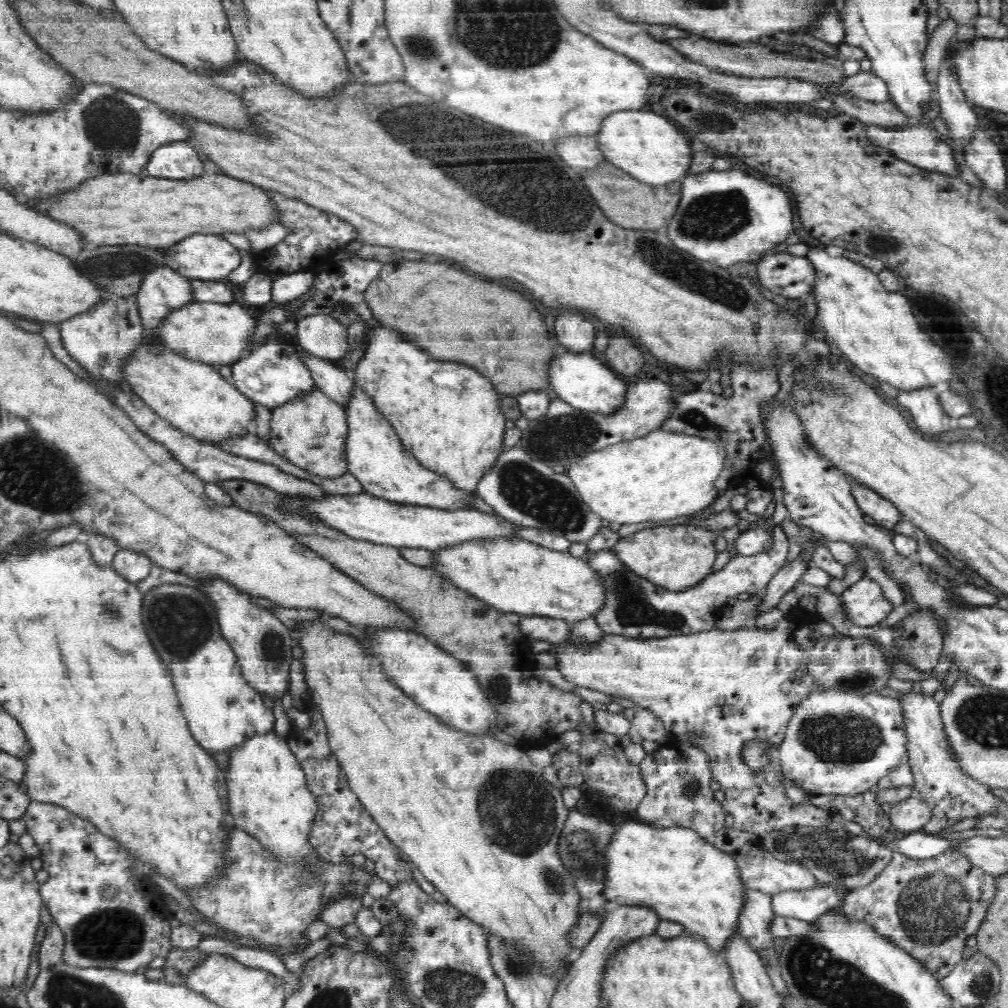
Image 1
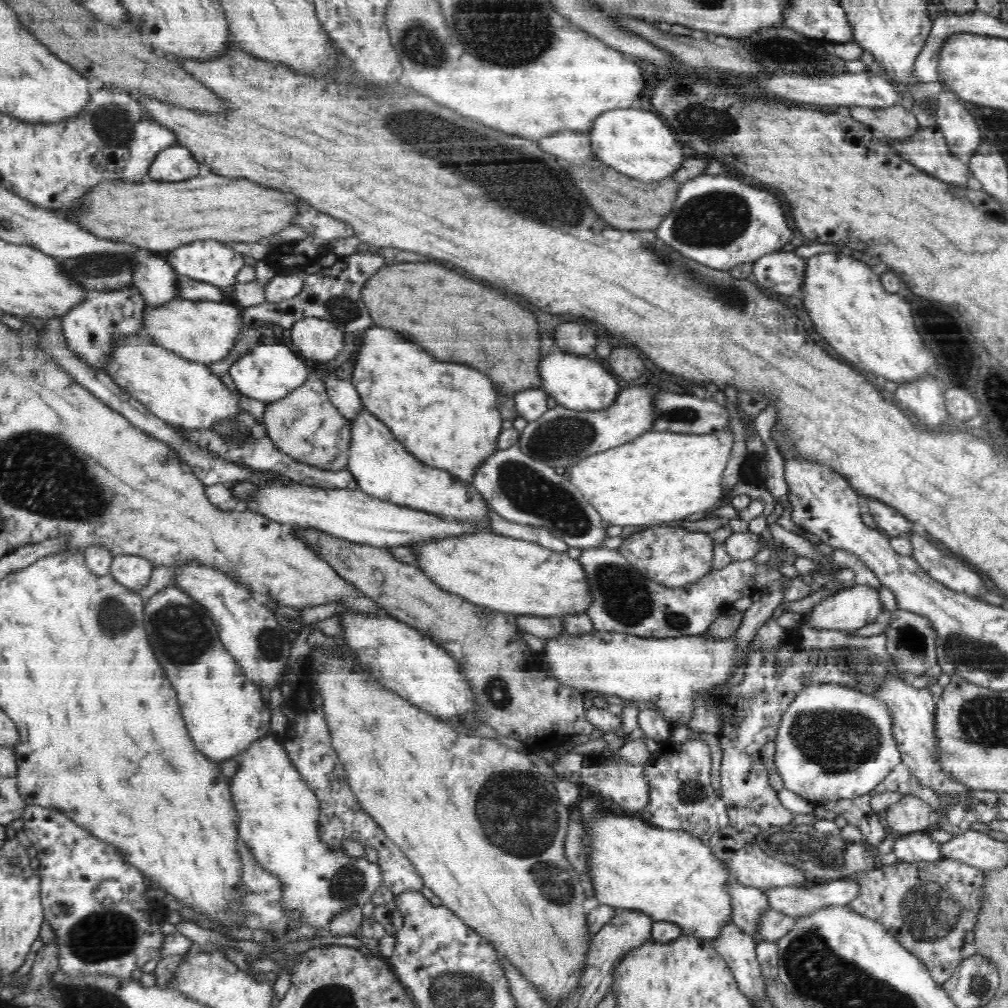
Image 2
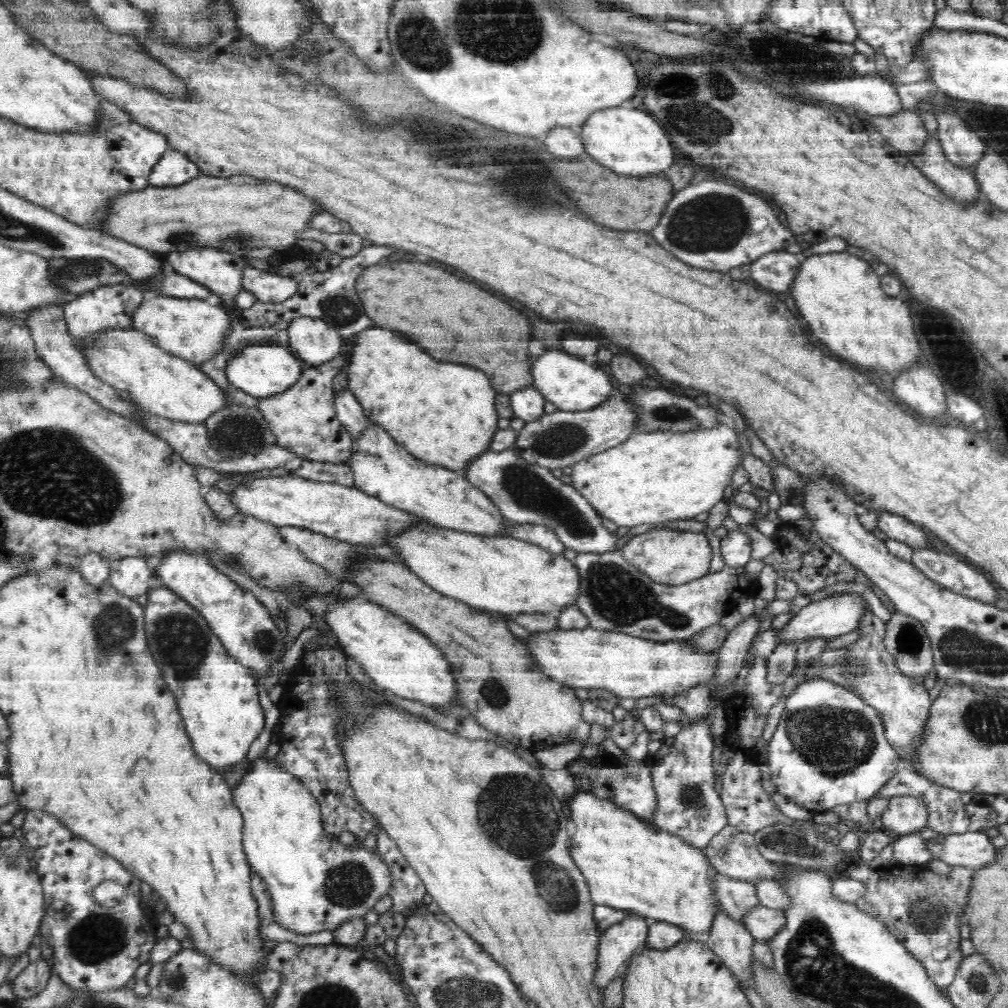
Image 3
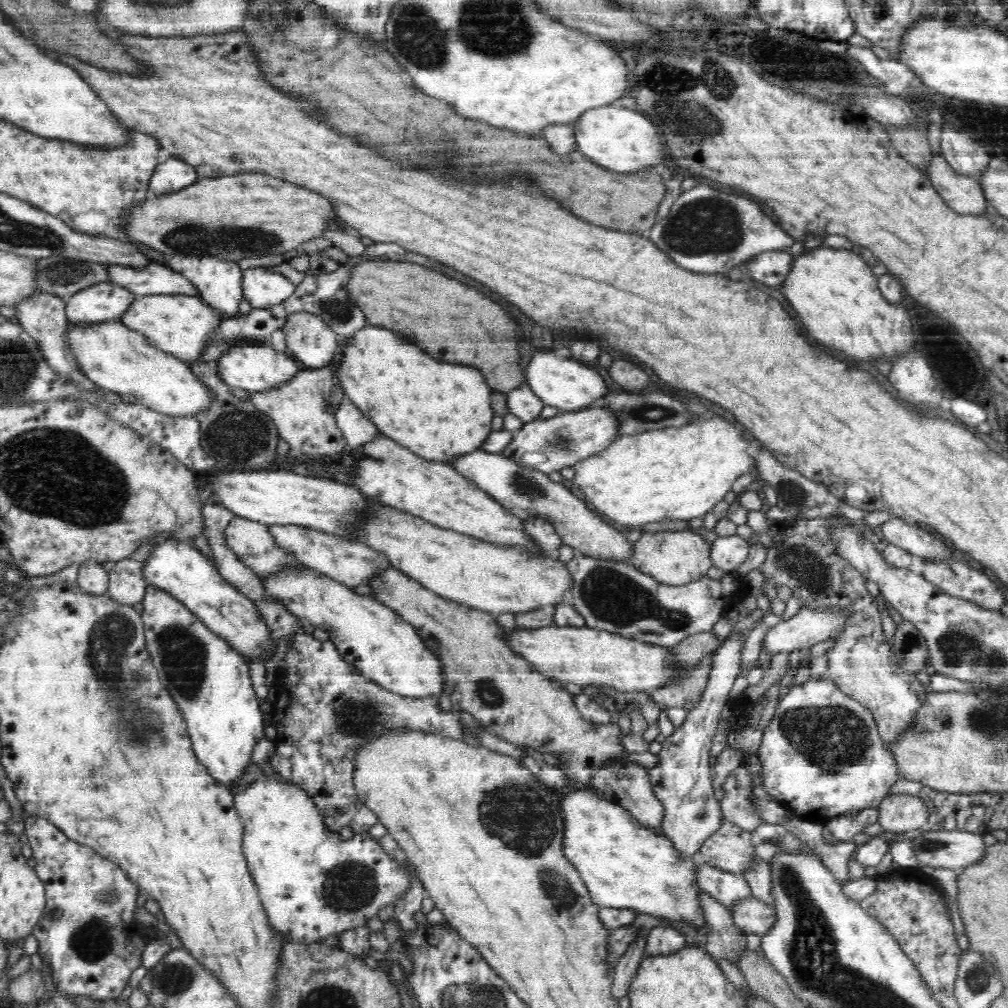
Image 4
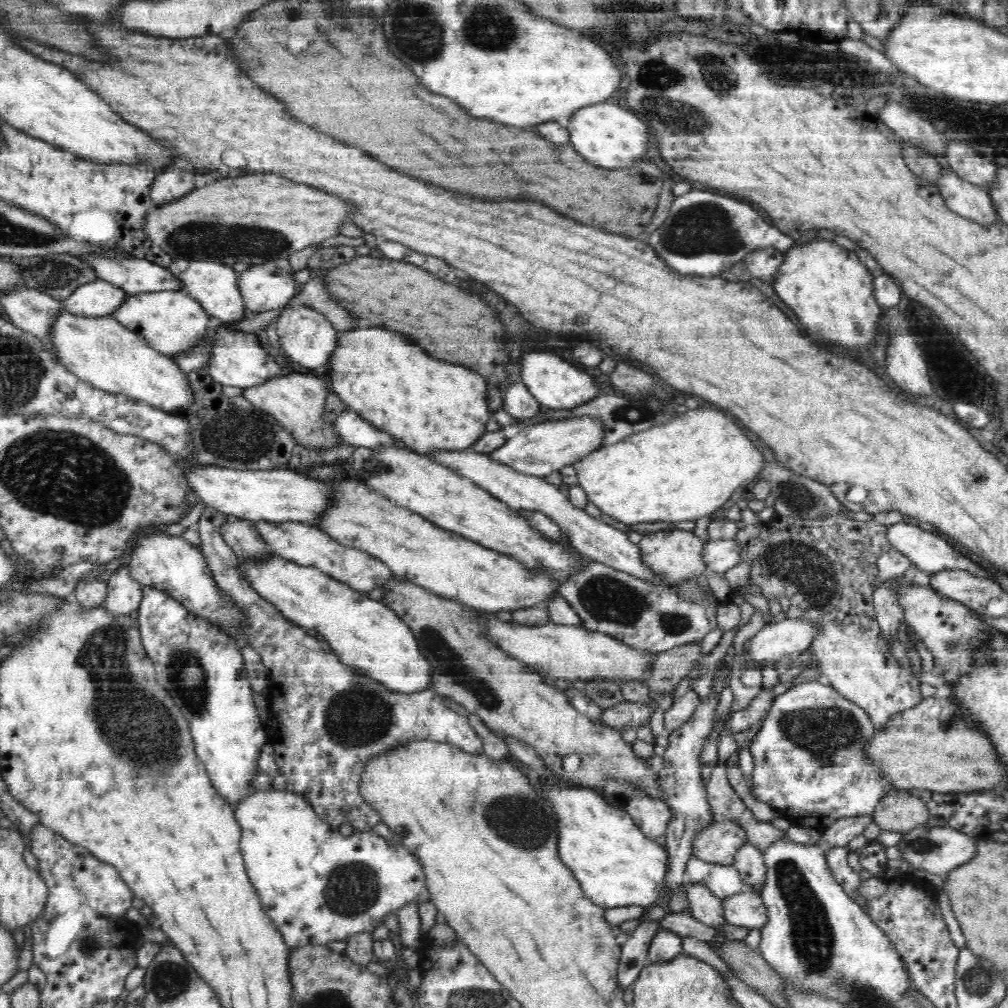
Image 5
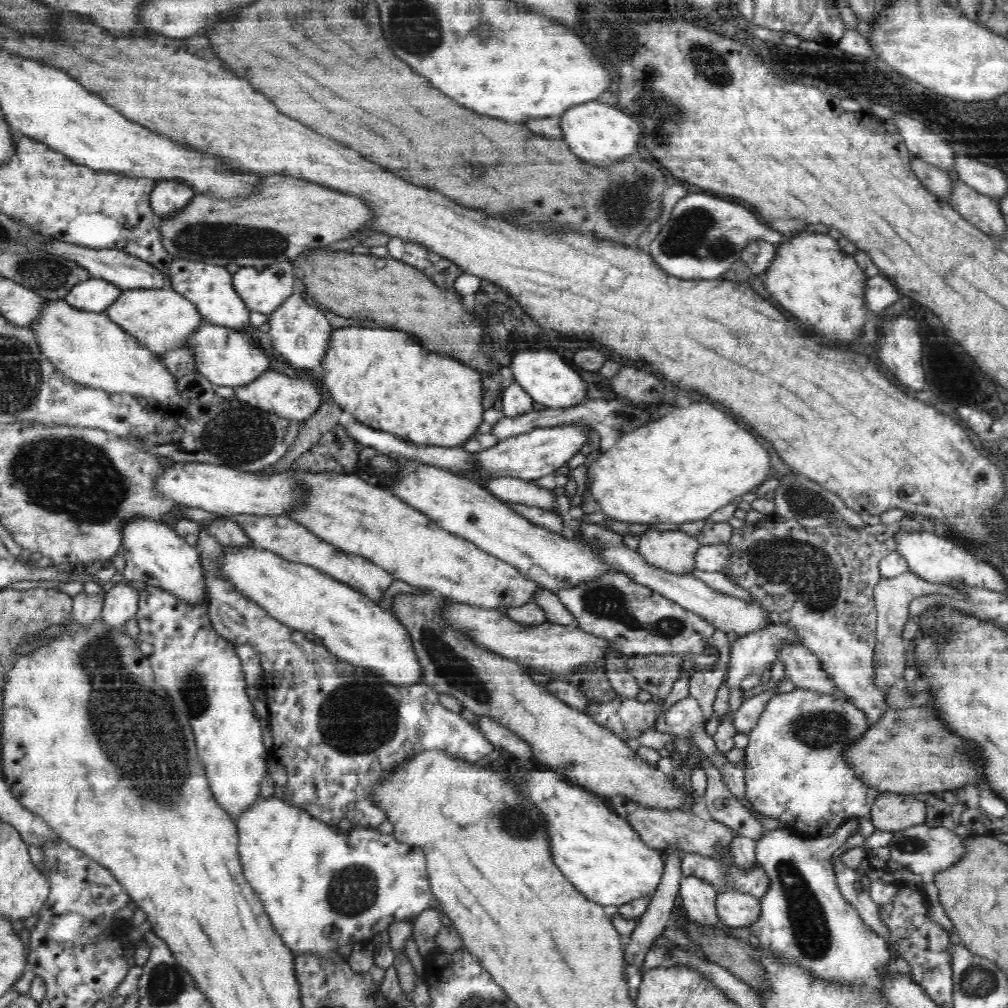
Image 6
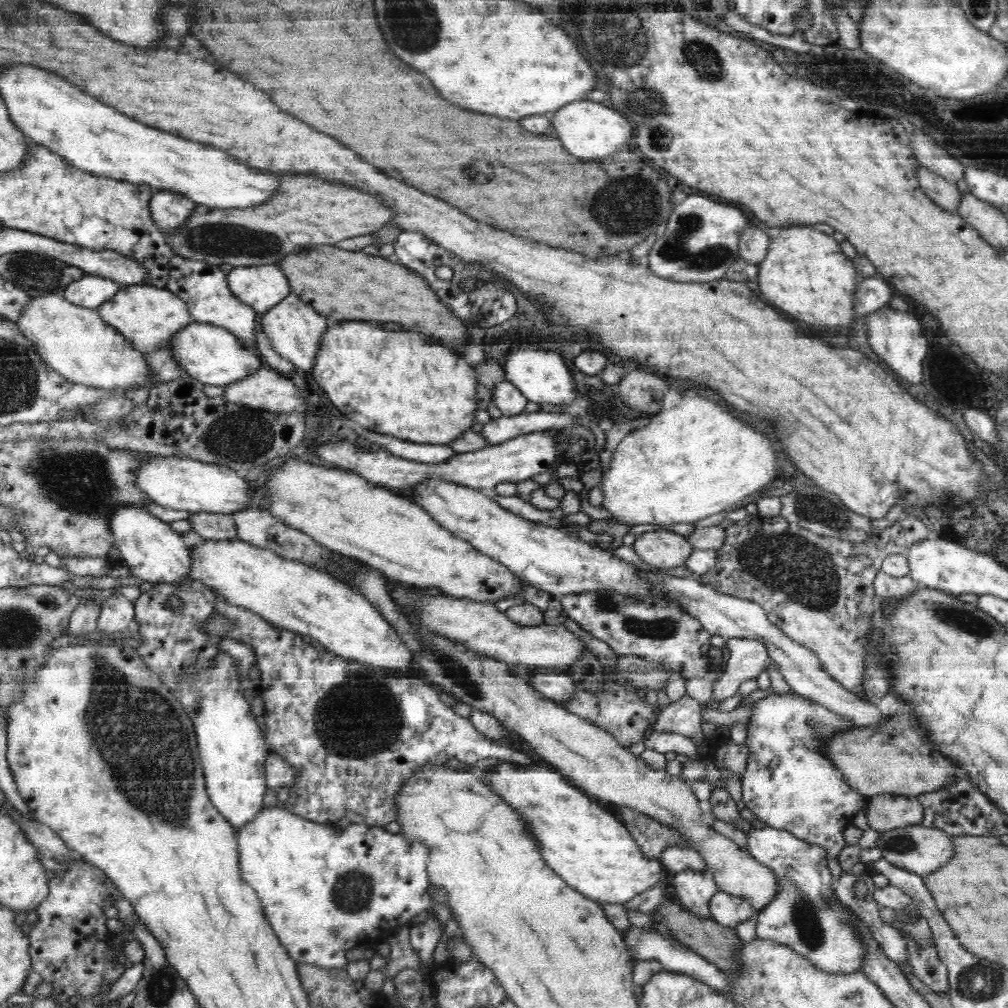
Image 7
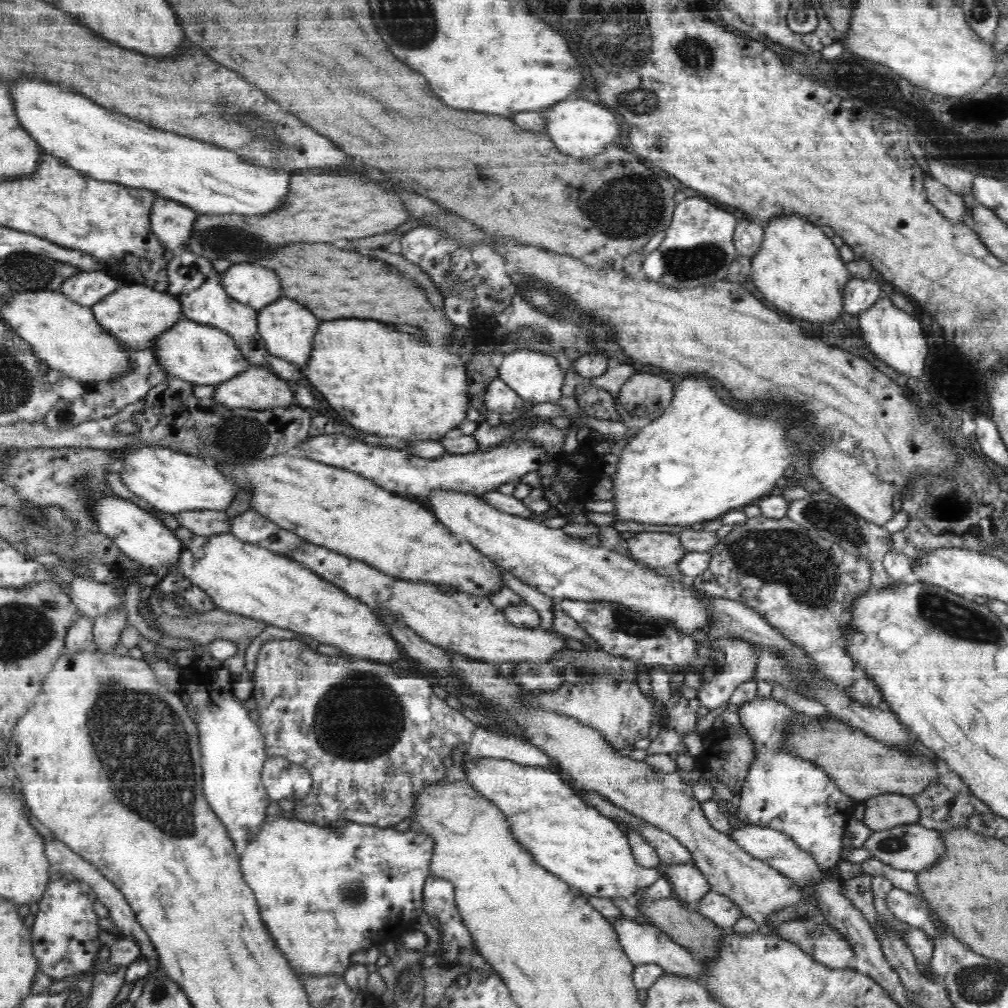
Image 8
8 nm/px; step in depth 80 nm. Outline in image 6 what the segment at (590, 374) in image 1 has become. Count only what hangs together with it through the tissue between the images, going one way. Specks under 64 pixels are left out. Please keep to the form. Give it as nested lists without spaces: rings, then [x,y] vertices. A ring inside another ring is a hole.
[[[548,350],[518,352],[512,364],[509,364],[507,374],[514,377],[513,382],[518,383],[533,398],[533,402],[548,407],[575,407],[582,398],[586,398],[586,384],[578,376],[578,370],[570,368],[564,362],[564,358],[560,358],[556,352],[548,352]]]

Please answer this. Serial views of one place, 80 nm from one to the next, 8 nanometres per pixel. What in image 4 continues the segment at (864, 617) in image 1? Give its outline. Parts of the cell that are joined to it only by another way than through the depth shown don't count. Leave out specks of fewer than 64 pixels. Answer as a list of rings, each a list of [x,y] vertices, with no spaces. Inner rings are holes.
[[[830,605],[825,608],[802,607],[796,615],[778,622],[774,628],[767,629],[761,648],[771,656],[782,652],[792,652],[794,650],[802,650],[802,648],[809,648],[812,645],[824,642],[843,633],[849,623],[849,616],[852,616],[850,609],[840,607],[840,605]]]

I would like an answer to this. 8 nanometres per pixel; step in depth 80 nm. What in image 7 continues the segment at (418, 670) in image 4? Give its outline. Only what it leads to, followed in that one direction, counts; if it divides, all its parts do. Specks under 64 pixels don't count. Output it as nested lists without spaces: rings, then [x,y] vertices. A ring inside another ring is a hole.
[[[204,539],[193,545],[191,580],[207,586],[213,593],[218,592],[228,604],[238,608],[247,608],[262,616],[264,620],[278,625],[284,630],[294,633],[308,634],[319,640],[320,646],[336,653],[342,659],[353,660],[358,663],[372,664],[392,670],[396,674],[404,674],[412,662],[413,652],[404,645],[403,638],[392,629],[392,624],[372,606],[360,592],[354,591],[344,583],[334,579],[324,570],[303,564],[296,560],[288,560],[277,556],[274,552],[260,548],[239,539],[208,540]]]

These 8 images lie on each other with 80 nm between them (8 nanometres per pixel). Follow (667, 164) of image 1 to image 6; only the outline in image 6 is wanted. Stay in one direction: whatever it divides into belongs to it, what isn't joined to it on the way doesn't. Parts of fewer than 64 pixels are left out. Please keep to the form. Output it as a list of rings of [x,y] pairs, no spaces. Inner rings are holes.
[[[598,100],[572,107],[567,112],[568,114],[558,117],[562,134],[564,134],[563,139],[568,142],[567,147],[576,156],[580,156],[584,160],[592,160],[592,164],[602,164],[600,160],[604,160],[606,156],[616,160],[626,154],[634,154],[638,150],[638,142],[643,140],[642,128],[634,117],[630,118],[628,114],[624,114],[612,106],[606,106]]]

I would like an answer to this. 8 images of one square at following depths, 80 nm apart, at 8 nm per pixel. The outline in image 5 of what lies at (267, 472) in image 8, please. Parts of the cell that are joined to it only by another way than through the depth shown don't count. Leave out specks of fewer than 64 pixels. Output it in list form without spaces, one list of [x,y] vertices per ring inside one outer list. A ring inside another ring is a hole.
[[[356,477],[332,479],[327,481],[336,492],[336,500],[332,500],[332,508],[328,508],[324,520],[315,526],[316,529],[330,536],[332,540],[368,555],[386,564],[394,576],[420,585],[441,597],[452,599],[468,605],[480,612],[497,613],[498,611],[518,611],[534,607],[538,602],[550,599],[550,594],[556,592],[558,582],[548,580],[544,574],[536,574],[532,569],[522,565],[514,557],[506,557],[482,544],[466,539],[451,531],[436,527],[420,514],[401,508],[398,504],[385,499],[378,492],[369,491],[364,483],[356,481]]]

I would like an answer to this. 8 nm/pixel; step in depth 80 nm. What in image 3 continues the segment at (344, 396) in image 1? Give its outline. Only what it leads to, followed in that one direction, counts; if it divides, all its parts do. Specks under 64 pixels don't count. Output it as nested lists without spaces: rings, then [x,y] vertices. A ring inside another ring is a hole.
[[[344,388],[338,394],[334,393],[334,406],[340,424],[343,424],[350,433],[351,439],[356,440],[364,432],[364,428],[368,428],[370,422],[362,405],[358,402],[357,396]]]

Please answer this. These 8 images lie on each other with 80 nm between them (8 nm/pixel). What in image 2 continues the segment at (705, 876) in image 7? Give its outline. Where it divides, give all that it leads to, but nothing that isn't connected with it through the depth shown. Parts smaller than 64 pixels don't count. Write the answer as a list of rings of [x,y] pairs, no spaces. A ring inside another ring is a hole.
[[[730,922],[722,928],[722,934],[712,940],[712,945],[727,962],[740,991],[751,1001],[769,1002],[766,999],[766,979],[756,959],[758,942],[750,934]]]

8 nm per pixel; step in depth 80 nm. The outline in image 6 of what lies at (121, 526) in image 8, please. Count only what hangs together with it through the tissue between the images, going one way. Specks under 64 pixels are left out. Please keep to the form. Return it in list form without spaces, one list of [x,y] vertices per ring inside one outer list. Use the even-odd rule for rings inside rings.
[[[158,520],[133,521],[125,527],[124,558],[126,569],[123,578],[138,586],[150,585],[164,589],[184,600],[188,606],[204,606],[196,604],[200,600],[208,600],[206,573],[203,569],[201,554],[197,547],[190,546],[180,537],[169,523],[161,524]]]

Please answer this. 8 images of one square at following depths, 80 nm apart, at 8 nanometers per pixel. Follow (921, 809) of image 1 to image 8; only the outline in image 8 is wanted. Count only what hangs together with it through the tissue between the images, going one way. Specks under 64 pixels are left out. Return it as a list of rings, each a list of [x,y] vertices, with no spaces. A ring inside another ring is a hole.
[[[884,793],[864,800],[863,823],[874,831],[883,831],[918,823],[920,811],[911,797],[898,793]]]

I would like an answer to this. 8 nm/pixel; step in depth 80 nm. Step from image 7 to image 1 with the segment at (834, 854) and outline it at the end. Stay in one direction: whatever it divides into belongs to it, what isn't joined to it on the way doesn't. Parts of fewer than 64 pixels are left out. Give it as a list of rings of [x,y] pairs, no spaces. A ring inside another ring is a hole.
[[[828,689],[811,692],[795,708],[775,754],[775,768],[807,795],[853,796],[871,790],[899,764],[907,762],[907,733],[903,705],[893,694],[856,694]]]

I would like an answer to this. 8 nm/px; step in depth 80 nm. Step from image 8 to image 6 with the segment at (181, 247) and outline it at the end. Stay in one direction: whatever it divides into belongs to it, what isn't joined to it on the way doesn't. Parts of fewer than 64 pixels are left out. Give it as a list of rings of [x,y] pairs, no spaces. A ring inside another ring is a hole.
[[[166,177],[165,180],[156,181],[149,201],[153,213],[160,220],[183,207],[194,196],[194,187],[186,179]]]

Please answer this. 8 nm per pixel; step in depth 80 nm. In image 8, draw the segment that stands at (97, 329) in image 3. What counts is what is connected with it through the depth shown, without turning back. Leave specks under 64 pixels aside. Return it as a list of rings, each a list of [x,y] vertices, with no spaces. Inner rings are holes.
[[[80,270],[67,279],[60,291],[72,302],[85,307],[94,306],[120,287],[120,282],[102,271]]]

